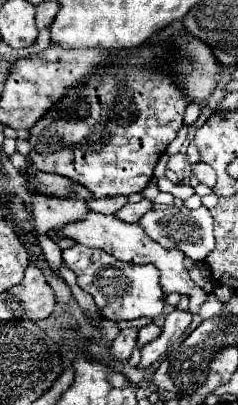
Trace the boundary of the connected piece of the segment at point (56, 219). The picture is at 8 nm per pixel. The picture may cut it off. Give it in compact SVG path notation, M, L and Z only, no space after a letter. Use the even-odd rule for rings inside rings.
M33 197L33 219L39 235L55 229L61 231L69 223L83 221L91 211L81 199L53 199L53 197Z

